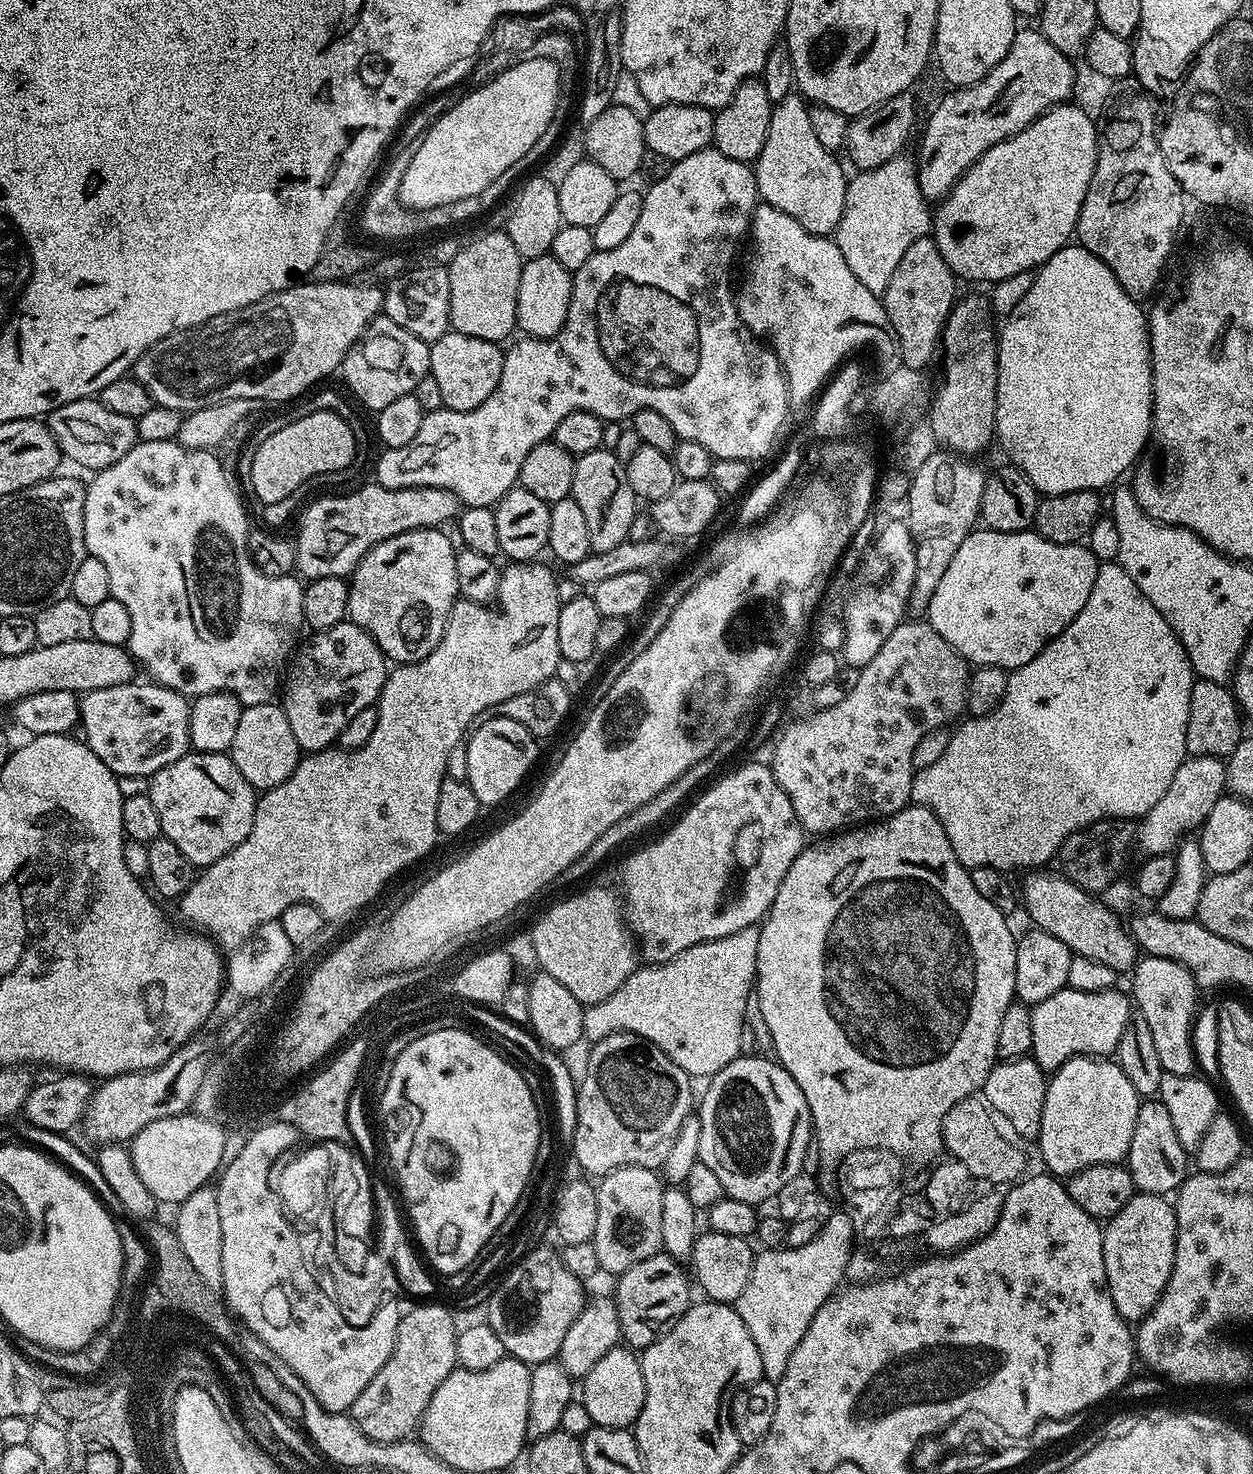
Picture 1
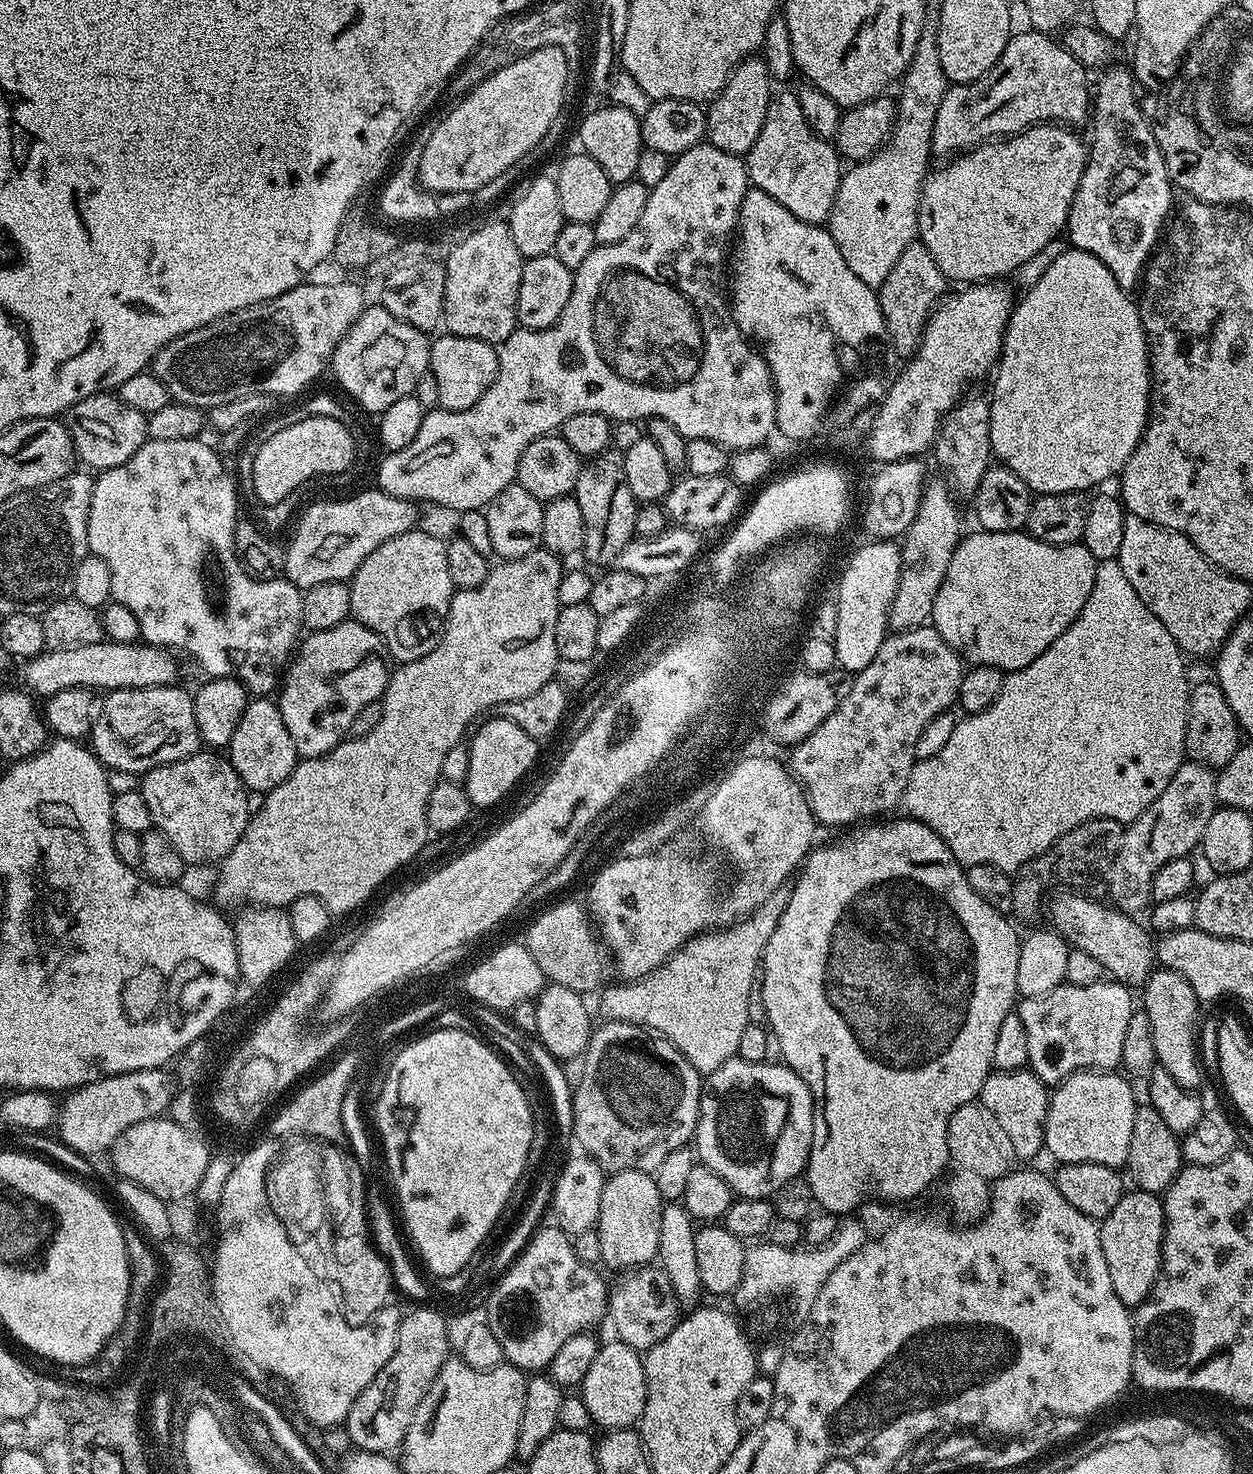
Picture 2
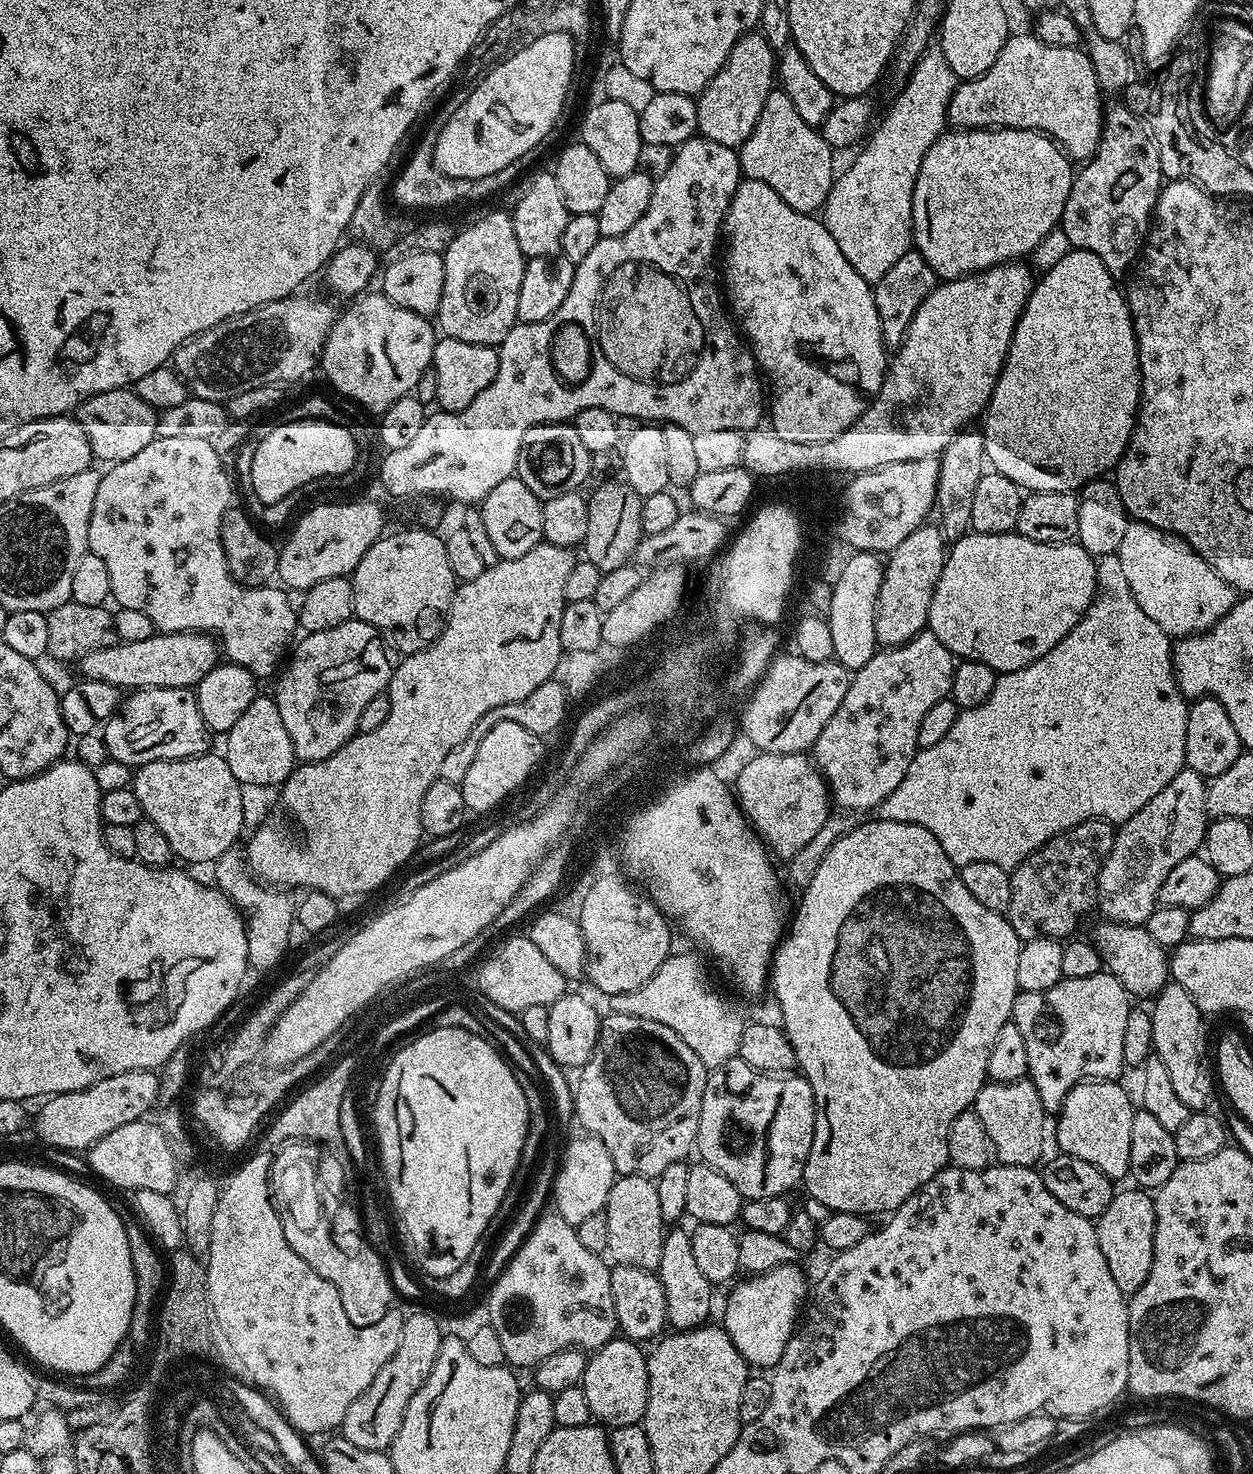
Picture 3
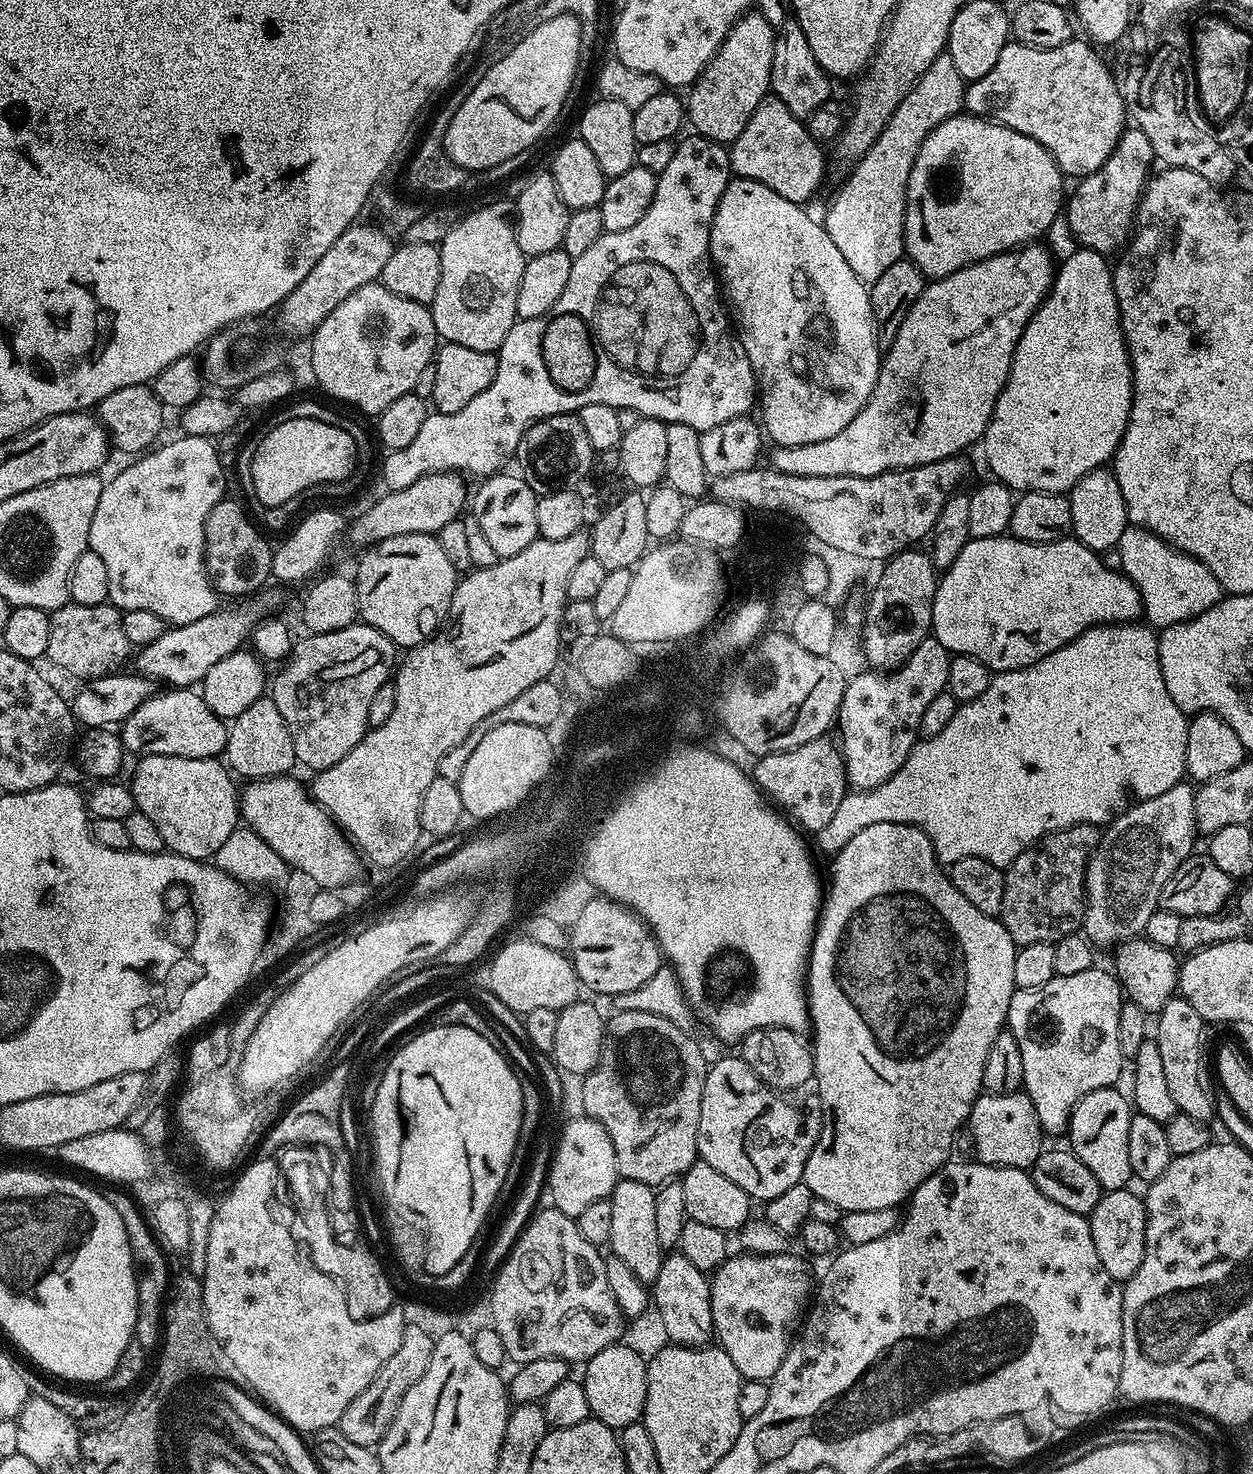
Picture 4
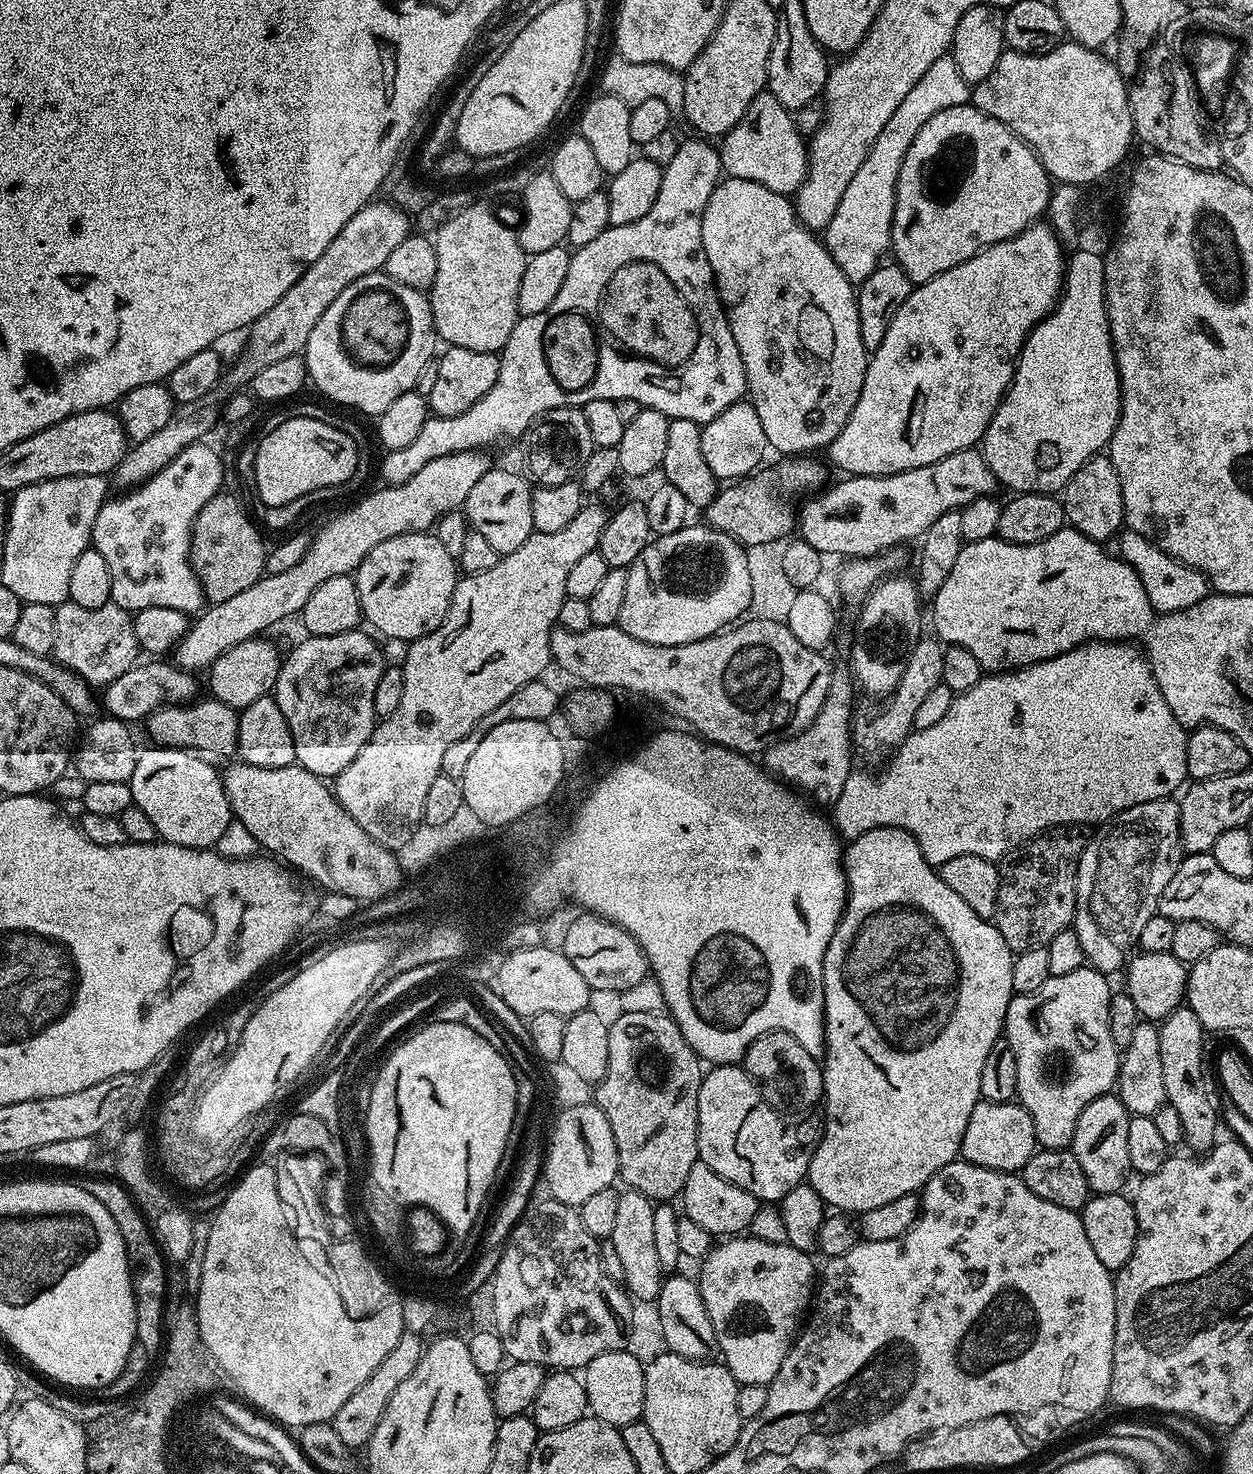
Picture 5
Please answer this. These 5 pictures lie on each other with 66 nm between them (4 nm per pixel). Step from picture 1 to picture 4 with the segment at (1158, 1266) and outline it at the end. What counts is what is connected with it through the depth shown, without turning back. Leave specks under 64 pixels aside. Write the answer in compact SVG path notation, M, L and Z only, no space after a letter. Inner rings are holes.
M1119 1188L1113 1192L1104 1192L1098 1206L1094 1206L1092 1215L1088 1217L1090 1234L1094 1234L1094 1250L1098 1250L1098 1258L1102 1266L1110 1274L1110 1278L1121 1282L1128 1280L1138 1266L1142 1266L1142 1254L1146 1254L1146 1210L1143 1199L1135 1196L1128 1188Z

